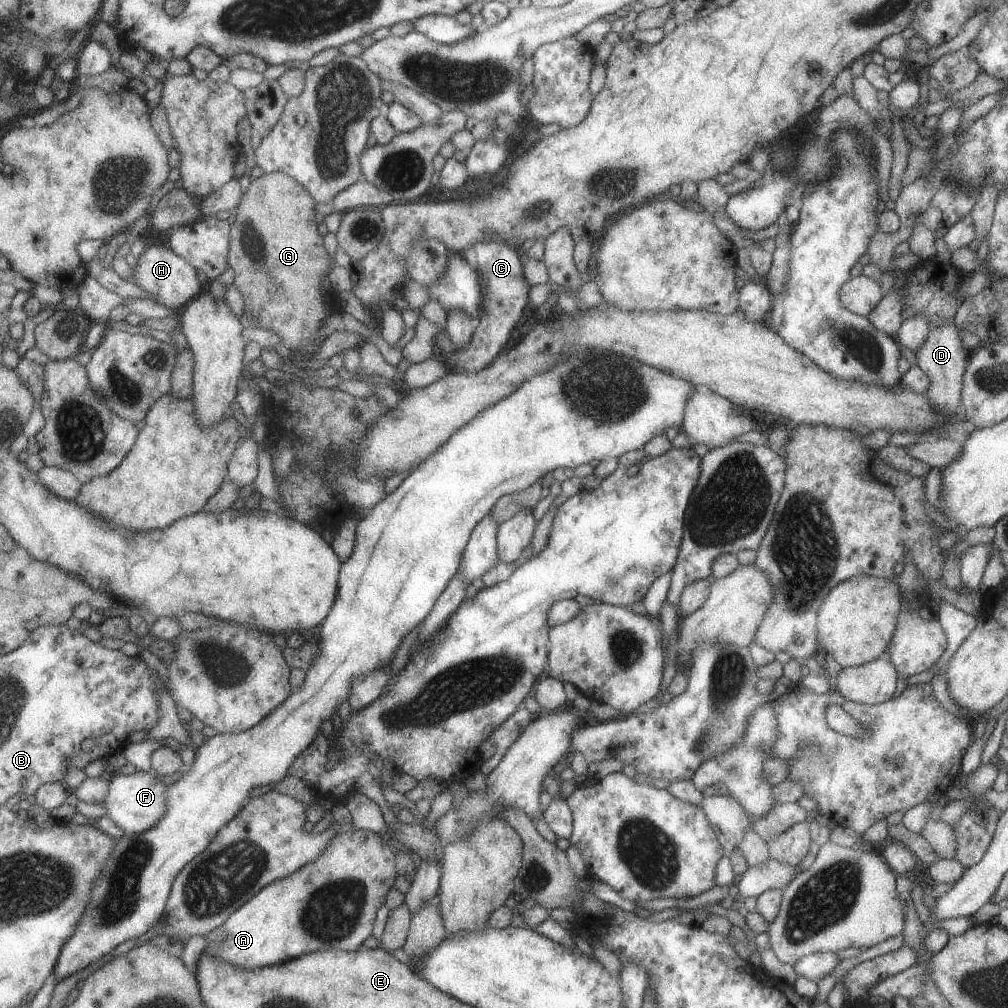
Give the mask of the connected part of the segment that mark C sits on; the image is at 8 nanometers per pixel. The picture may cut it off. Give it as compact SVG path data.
M497 234L491 240L483 240L471 246L471 258L473 256L477 262L477 270L481 272L481 280L483 280L485 312L483 312L483 318L476 323L477 328L471 346L465 350L456 350L453 354L446 354L446 356L452 369L478 373L497 360L505 344L511 340L511 334L523 316L523 309L533 305L531 303L531 284L525 280L522 255L518 248L507 244Z

